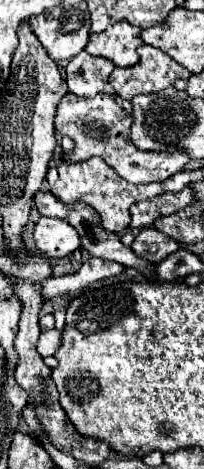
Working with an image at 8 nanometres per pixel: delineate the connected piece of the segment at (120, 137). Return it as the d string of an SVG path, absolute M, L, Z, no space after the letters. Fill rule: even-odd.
M68 92L60 104L58 104L58 114L54 118L56 132L62 136L70 136L74 140L74 150L66 154L68 162L82 162L94 156L104 158L122 178L126 178L132 184L148 184L148 182L162 182L176 172L182 172L188 156L182 152L140 152L132 142L130 142L130 126L132 126L132 116L124 112L120 100L108 94L98 94L94 98L80 98Z

